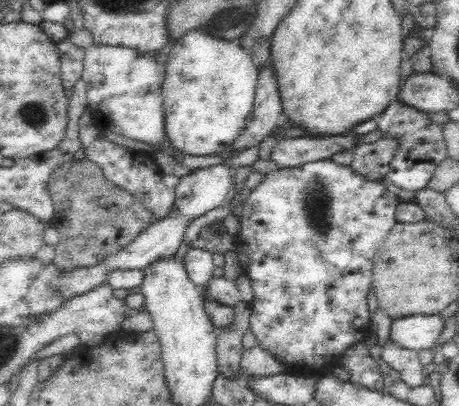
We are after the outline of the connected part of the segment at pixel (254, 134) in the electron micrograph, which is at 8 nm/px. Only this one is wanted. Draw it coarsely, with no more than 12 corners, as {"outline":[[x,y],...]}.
{"outline":[[273,63],[258,68],[254,114],[226,151],[257,146],[283,118]]}

